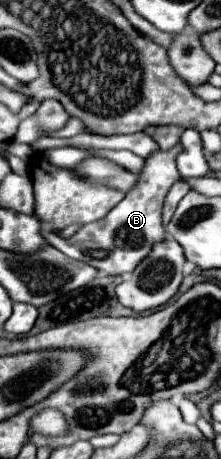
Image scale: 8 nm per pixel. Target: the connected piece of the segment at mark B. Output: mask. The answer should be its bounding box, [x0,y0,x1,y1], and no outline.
[42,144,182,274]

